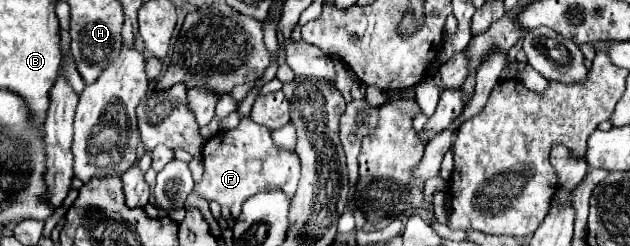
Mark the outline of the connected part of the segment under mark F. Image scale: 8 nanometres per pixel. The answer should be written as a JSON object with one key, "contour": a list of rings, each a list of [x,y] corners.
{"contour":[[[242,118],[234,130],[212,136],[202,150],[202,156],[206,170],[202,180],[194,186],[194,192],[206,202],[218,202],[220,206],[230,208],[232,216],[238,216],[242,204],[258,192],[278,188],[288,196],[294,196],[300,180],[300,160],[296,152],[276,148],[270,130],[262,128],[250,118]]]}

